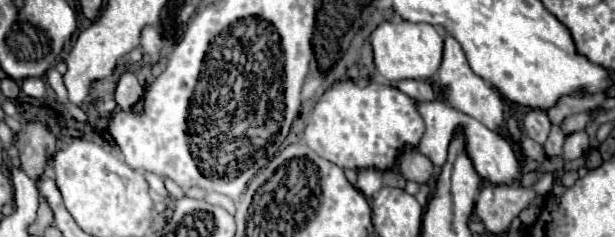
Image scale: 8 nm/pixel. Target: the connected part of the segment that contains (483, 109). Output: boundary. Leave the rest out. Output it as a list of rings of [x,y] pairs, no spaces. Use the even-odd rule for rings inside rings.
[[[445,35],[445,51],[443,51],[443,63],[439,67],[439,71],[435,73],[433,81],[443,89],[443,95],[445,95],[445,101],[461,111],[461,113],[467,113],[469,117],[477,119],[479,123],[483,123],[487,129],[491,131],[497,131],[505,117],[503,117],[503,99],[499,95],[497,89],[493,89],[493,85],[489,85],[487,81],[483,81],[481,77],[477,77],[471,69],[469,69],[469,63],[465,61],[465,55],[461,53],[461,45],[457,45],[457,41],[449,35]]]

